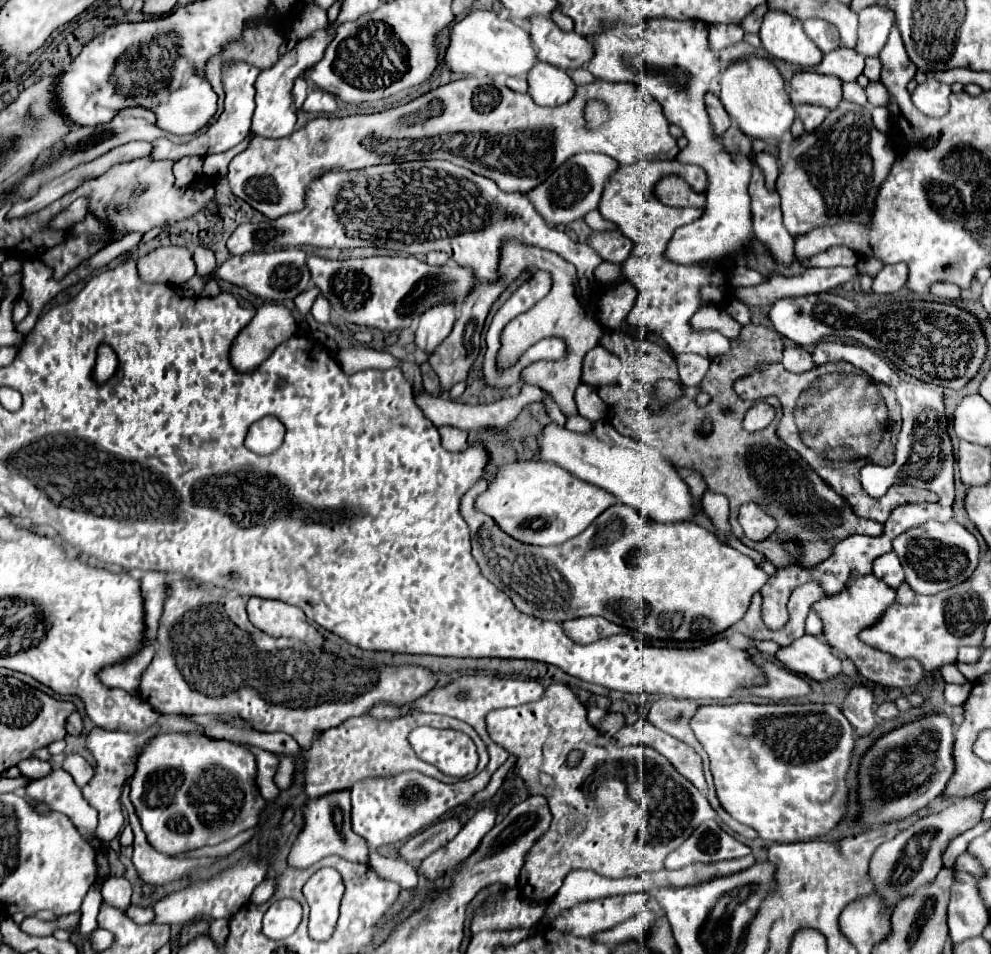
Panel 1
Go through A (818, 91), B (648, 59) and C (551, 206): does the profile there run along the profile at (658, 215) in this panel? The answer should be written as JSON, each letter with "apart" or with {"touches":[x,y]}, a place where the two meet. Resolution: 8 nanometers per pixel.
{"A":"apart","B":{"touches":[670,239]},"C":{"touches":[605,185]}}

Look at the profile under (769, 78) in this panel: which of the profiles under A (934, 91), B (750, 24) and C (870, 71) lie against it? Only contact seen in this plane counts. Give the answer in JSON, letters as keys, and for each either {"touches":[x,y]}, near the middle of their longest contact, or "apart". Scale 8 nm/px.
{"A":"apart","B":"apart","C":"apart"}

